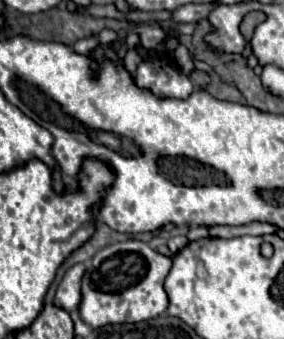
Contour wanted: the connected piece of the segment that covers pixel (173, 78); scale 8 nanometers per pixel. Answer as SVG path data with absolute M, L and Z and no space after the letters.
M146 60L146 64L138 64L136 86L160 98L188 98L194 90L190 78L172 70L168 60Z

